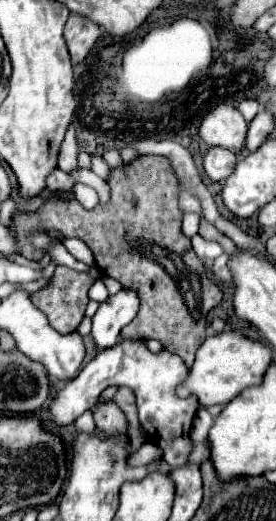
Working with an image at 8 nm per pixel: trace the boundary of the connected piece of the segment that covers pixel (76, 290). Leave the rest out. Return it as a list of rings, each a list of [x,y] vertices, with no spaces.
[[[59,265],[55,269],[49,285],[45,285],[41,291],[31,293],[31,301],[33,301],[35,307],[39,307],[47,315],[47,319],[49,319],[49,323],[51,323],[51,327],[55,331],[73,333],[79,327],[79,323],[83,321],[83,317],[85,317],[85,307],[89,303],[87,291],[89,291],[89,287],[93,283],[95,283],[95,279],[89,277],[87,273],[79,273],[79,271],[73,271],[69,267]]]

